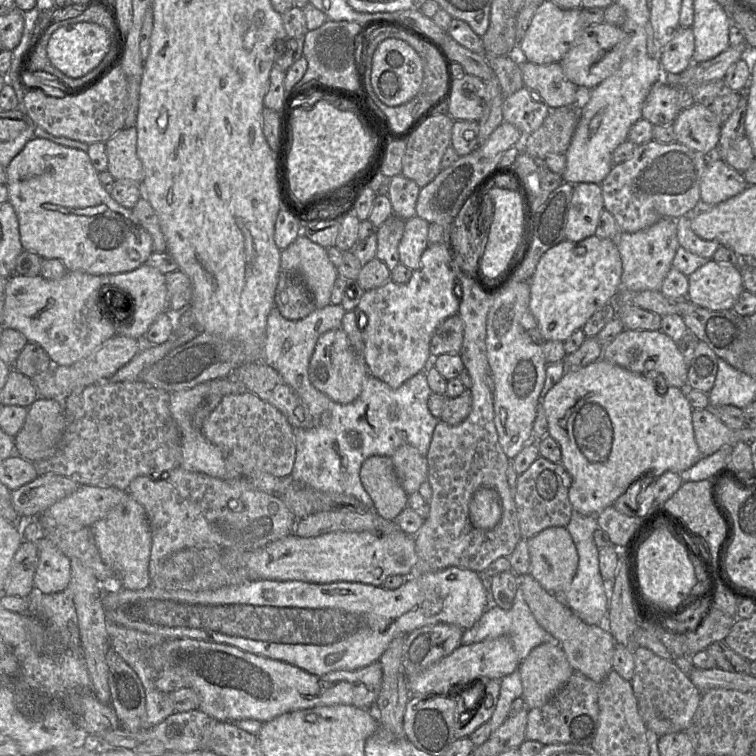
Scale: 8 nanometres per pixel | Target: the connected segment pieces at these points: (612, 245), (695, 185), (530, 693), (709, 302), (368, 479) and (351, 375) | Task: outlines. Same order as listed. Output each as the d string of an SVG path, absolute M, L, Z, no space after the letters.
M593 235L579 242L565 239L547 250L529 280L529 308L544 340L564 342L597 310L613 302L621 288L622 270L617 240Z
M651 140L637 145L627 161L614 165L602 181L604 209L615 217L621 232L646 229L663 218L677 220L701 207L700 184L708 157L679 143Z
M559 644L535 647L520 663L522 698L529 709L546 704L575 673Z
M707 260L688 276L688 299L711 311L731 310L744 290L740 267Z
M370 456L360 468L360 480L373 501L373 509L393 521L407 507L408 494L403 489L390 456Z
M342 328L320 335L308 368L309 380L316 389L337 403L348 404L361 394L363 381L368 374L363 357L355 352Z

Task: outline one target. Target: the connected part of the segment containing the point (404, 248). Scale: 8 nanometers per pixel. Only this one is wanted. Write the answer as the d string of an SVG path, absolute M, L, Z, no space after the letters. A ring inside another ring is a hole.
M415 215L405 220L402 238L398 244L399 261L411 270L420 267L420 258L428 244L429 223Z

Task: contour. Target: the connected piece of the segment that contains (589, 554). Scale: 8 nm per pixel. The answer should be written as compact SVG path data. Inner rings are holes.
M572 511L571 519L566 529L570 533L577 549L579 556L578 569L568 590L551 594L558 601L569 607L583 622L589 625L605 625L609 609L609 588L600 573L599 549L593 538L595 530L599 528L596 517Z

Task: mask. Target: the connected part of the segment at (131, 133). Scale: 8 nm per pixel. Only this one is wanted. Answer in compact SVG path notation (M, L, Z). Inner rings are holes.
M136 127L124 128L105 142L108 157L107 171L116 181L136 182L139 185L144 180L144 168L137 155L137 130Z

